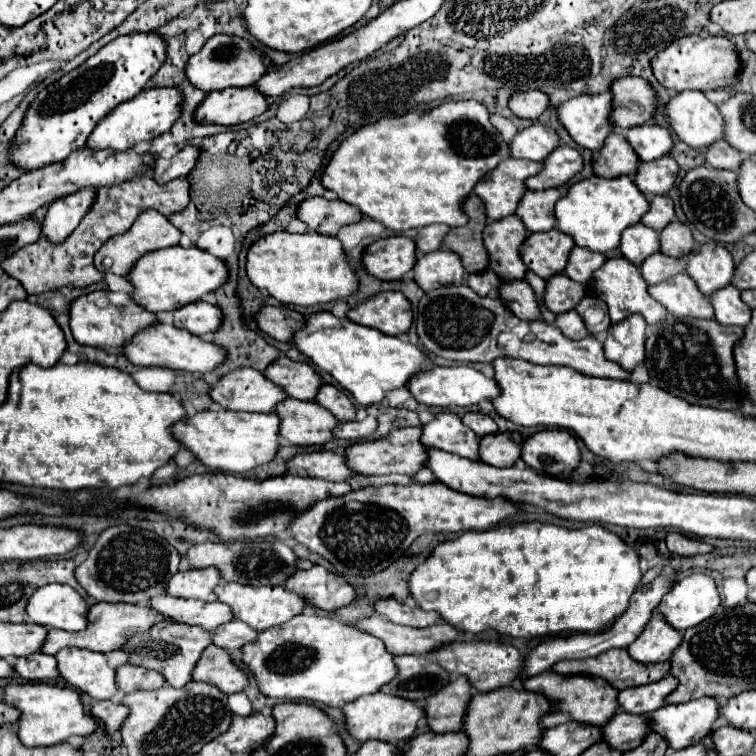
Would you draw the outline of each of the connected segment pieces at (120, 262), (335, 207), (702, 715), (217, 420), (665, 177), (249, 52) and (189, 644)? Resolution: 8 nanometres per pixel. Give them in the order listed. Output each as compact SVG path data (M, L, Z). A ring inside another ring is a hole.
M146 210L136 218L136 222L132 224L132 228L128 232L118 234L102 244L102 248L94 256L94 266L100 272L112 272L118 276L126 276L130 266L134 264L134 260L138 260L142 254L160 250L160 248L168 248L168 246L176 246L178 240L180 240L180 230L174 224L170 224L166 216L162 216L156 210Z
M312 196L298 204L296 218L302 220L310 230L314 230L318 234L336 236L342 226L358 222L364 216L354 206L348 206L346 202Z
M698 698L686 704L666 704L658 712L650 712L650 728L662 734L674 750L682 750L712 734L718 718L718 700Z
M196 412L194 416L182 418L172 426L174 438L188 448L206 468L210 470L224 470L224 472L246 472L258 464L270 462L278 450L278 424L280 418L270 414L258 412Z
M660 156L650 162L638 162L636 172L632 174L634 184L650 200L658 194L666 194L678 176L678 164L670 156Z
M212 36L200 52L196 52L194 56L188 58L186 76L196 88L200 88L204 92L212 92L212 90L224 90L224 88L232 88L232 86L236 86L236 88L250 86L254 80L258 80L258 76L262 76L262 72L266 72L268 66L270 66L268 58L262 56L244 38Z
M158 624L150 628L148 632L142 632L140 636L132 636L122 650L128 652L130 656L128 662L150 668L150 670L158 670L166 676L166 680L174 688L184 688L188 682L192 682L192 672L204 648L210 644L212 644L212 636L204 628L188 626L188 624Z

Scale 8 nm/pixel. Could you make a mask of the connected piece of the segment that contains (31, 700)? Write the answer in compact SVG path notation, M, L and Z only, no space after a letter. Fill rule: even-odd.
M26 682L26 684L8 684L6 702L22 712L18 738L24 746L54 746L70 736L88 736L96 732L98 722L92 714L86 714L80 694L70 686L56 686L44 682Z

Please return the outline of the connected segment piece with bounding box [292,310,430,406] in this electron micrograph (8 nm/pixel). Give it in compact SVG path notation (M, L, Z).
M326 310L306 316L304 326L294 332L292 344L320 370L334 376L334 380L348 390L360 406L380 404L386 390L404 386L414 372L430 366L430 360L414 344L402 342L396 336L386 336L374 328L354 324L348 318L336 318Z

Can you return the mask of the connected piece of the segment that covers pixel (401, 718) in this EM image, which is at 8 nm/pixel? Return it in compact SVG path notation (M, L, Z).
M384 692L362 696L362 698L346 704L342 710L346 714L346 726L348 726L350 736L354 740L358 740L360 744L366 742L366 740L382 740L382 742L406 740L416 730L416 722L426 716L426 712L420 704L406 700L406 698L390 696L390 694L384 694Z

